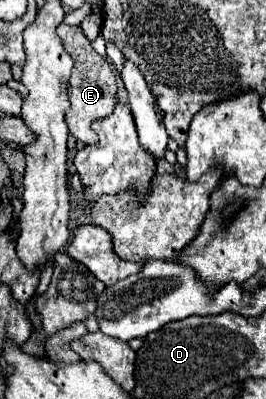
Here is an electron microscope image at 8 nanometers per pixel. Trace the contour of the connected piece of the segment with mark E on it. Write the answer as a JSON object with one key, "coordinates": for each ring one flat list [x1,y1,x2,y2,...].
{"coordinates":[[66,23,58,25,58,35,64,41,64,47,74,59,74,71,68,83,68,97,70,97,70,109,66,111,66,123,70,133,86,143,92,145,98,141,98,135,92,131,92,121,100,117,108,117,114,111,116,105,116,73,112,71,112,65,106,57,100,57,80,27,70,27]]}

